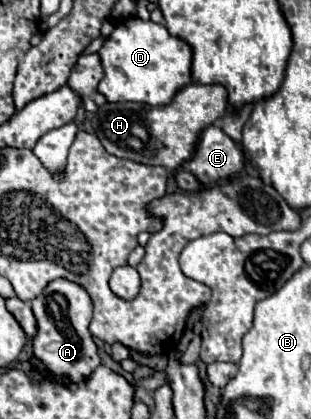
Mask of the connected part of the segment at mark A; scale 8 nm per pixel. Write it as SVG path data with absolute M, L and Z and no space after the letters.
M58 278L52 280L42 290L42 294L32 300L32 310L38 320L38 334L32 342L36 358L40 358L56 376L68 376L72 382L86 380L94 372L94 368L100 366L96 344L92 340L92 334L88 332L88 324L92 318L90 294L80 284Z

